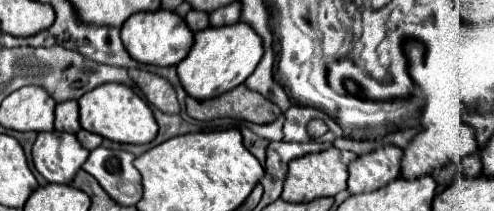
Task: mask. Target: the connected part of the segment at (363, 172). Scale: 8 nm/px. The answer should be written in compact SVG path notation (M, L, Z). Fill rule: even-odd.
M386 145L376 149L374 153L360 155L348 165L348 191L352 195L376 191L390 181L400 177L400 159L402 149L394 145Z

